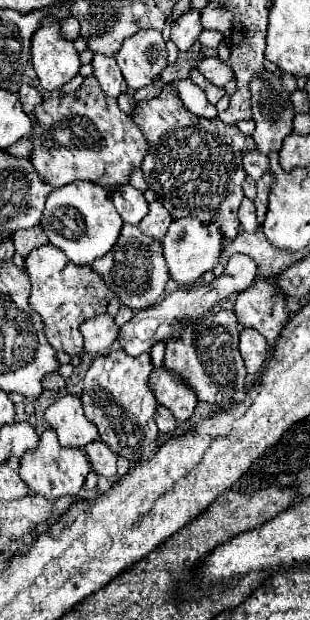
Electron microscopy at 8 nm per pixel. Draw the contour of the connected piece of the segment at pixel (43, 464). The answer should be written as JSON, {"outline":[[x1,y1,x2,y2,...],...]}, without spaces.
{"outline":[[46,429,40,435,40,443,34,449,34,453,26,453,26,457,20,459,22,481,32,489,32,493,38,493,46,499,58,499,62,495,78,495,80,489,84,487,88,473,90,473,90,461,86,457,86,451,66,449,58,445,58,437,54,429]]}

